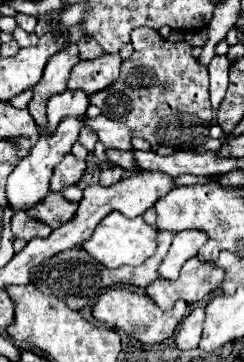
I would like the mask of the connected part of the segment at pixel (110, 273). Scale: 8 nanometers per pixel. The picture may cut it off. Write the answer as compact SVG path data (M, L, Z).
M160 232L158 234L158 250L152 258L148 258L144 264L140 266L122 266L122 268L116 268L116 270L108 270L104 268L96 258L92 258L82 246L74 246L70 250L64 250L60 252L58 256L52 256L48 260L44 260L42 264L34 266L30 270L30 282L42 290L44 294L50 294L50 296L56 296L60 300L64 300L72 310L82 310L90 298L98 296L102 288L110 288L114 284L134 284L134 286L140 286L140 288L146 288L150 286L158 274L158 264L162 262L162 258L166 256L168 248L170 248L170 242L172 242L174 234L172 232Z

